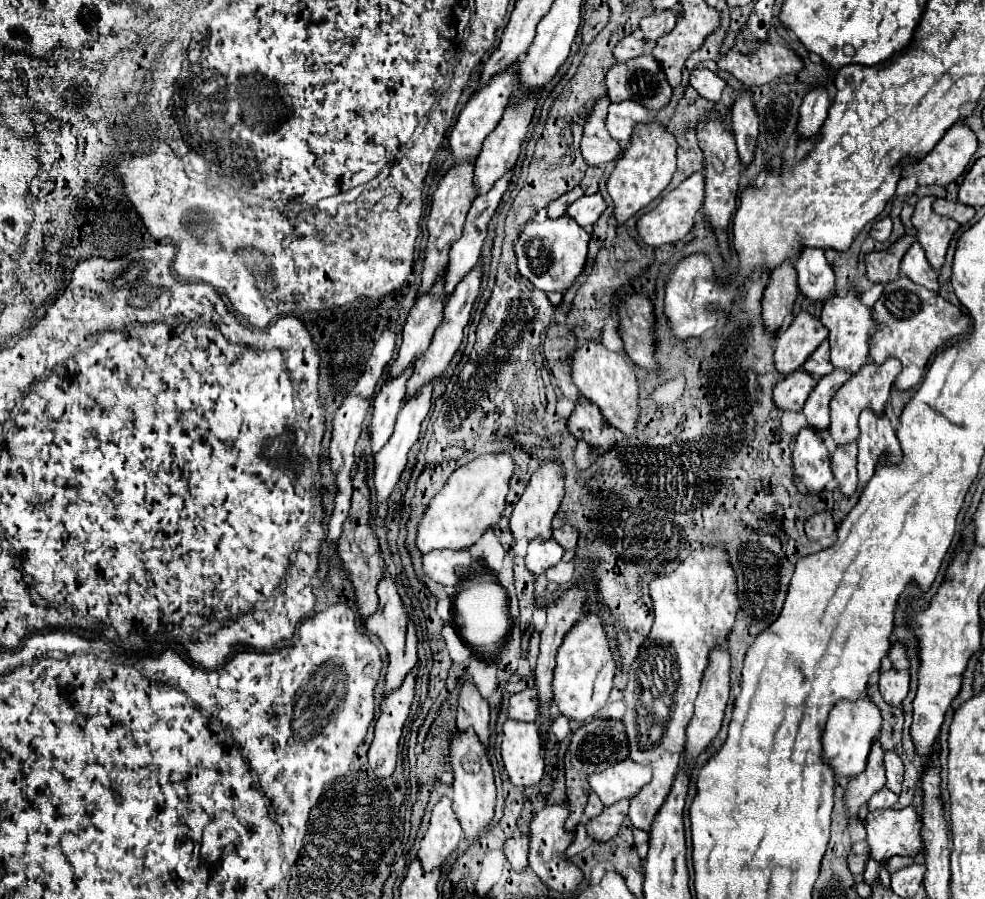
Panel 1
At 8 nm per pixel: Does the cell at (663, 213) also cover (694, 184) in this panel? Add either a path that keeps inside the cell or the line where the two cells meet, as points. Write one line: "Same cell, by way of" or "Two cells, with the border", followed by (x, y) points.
Same cell, by way of (687, 209)

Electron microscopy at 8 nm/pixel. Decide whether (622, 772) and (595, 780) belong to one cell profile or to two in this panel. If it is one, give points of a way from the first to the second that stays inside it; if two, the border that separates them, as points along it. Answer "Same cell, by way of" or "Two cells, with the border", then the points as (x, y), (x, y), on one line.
Same cell, by way of (611, 783)

